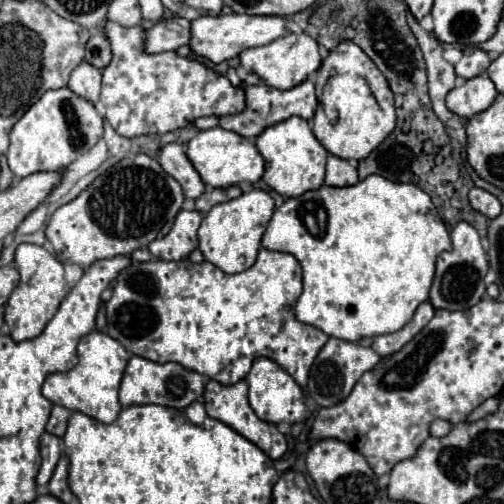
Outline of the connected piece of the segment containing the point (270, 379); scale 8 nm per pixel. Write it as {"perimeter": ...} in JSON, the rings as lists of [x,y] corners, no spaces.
{"perimeter":[[[256,358],[254,364],[252,364],[252,370],[246,376],[246,382],[248,382],[248,388],[250,388],[248,390],[250,406],[254,408],[254,412],[256,412],[256,416],[260,420],[272,422],[272,424],[278,424],[278,422],[296,424],[296,422],[306,422],[308,420],[310,410],[306,406],[302,388],[274,360],[270,360],[270,358]]]}

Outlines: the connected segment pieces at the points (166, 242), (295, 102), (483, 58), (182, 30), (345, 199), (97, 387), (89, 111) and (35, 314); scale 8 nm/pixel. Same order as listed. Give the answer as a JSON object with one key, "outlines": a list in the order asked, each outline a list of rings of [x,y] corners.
{"outlines":[[[[180,210],[170,232],[148,244],[148,250],[154,258],[160,260],[182,260],[188,258],[188,254],[198,248],[196,232],[202,222],[202,212],[198,210]]],[[[304,80],[300,82],[298,86],[290,88],[290,90],[276,90],[276,88],[270,88],[268,84],[260,82],[256,86],[246,86],[246,108],[244,112],[240,114],[234,114],[234,116],[222,116],[220,118],[220,128],[226,128],[230,132],[238,132],[240,136],[246,136],[246,138],[256,138],[266,126],[272,126],[272,124],[278,124],[290,116],[300,116],[304,120],[310,120],[316,112],[316,94],[314,94],[314,84],[310,80]]],[[[470,48],[470,50],[464,52],[460,62],[456,64],[456,74],[468,80],[468,78],[484,74],[488,70],[488,66],[490,66],[488,54],[480,48]]],[[[168,18],[160,20],[154,28],[146,32],[146,52],[158,54],[168,50],[178,50],[190,42],[190,20],[186,18]]],[[[366,176],[364,180],[360,180],[358,184],[352,186],[320,186],[316,190],[304,192],[298,198],[288,198],[272,216],[264,236],[262,236],[262,246],[266,250],[276,250],[276,252],[290,252],[298,258],[302,272],[304,272],[304,292],[300,294],[298,302],[296,302],[296,318],[304,324],[312,324],[316,328],[320,328],[322,332],[326,332],[328,336],[340,338],[340,340],[348,340],[348,342],[358,342],[360,338],[366,336],[378,336],[378,334],[388,334],[388,332],[396,332],[400,330],[416,312],[418,304],[428,300],[428,292],[430,292],[430,284],[434,280],[434,268],[436,268],[436,258],[444,252],[452,248],[450,242],[450,234],[438,214],[438,210],[434,208],[430,196],[426,192],[422,192],[416,184],[394,184],[390,180],[386,180],[384,176]]],[[[90,332],[78,344],[78,364],[68,372],[54,372],[46,376],[42,384],[42,394],[52,404],[64,406],[68,410],[78,410],[98,422],[110,424],[122,412],[122,406],[118,402],[118,388],[126,364],[128,352],[118,340],[110,338],[104,332]]],[[[64,86],[44,92],[42,98],[14,124],[10,130],[10,148],[6,158],[10,170],[18,178],[26,178],[34,172],[56,172],[80,158],[80,152],[86,154],[102,138],[102,134],[104,120],[96,106]]],[[[20,244],[16,248],[14,264],[16,264],[16,270],[20,272],[20,282],[6,302],[4,318],[8,324],[10,336],[16,342],[22,342],[22,340],[30,340],[30,338],[38,336],[38,332],[42,332],[42,328],[46,328],[46,320],[50,320],[50,316],[54,316],[54,312],[58,310],[58,304],[62,302],[62,298],[66,296],[70,286],[64,278],[64,264],[60,260],[56,260],[44,246]]]]}

